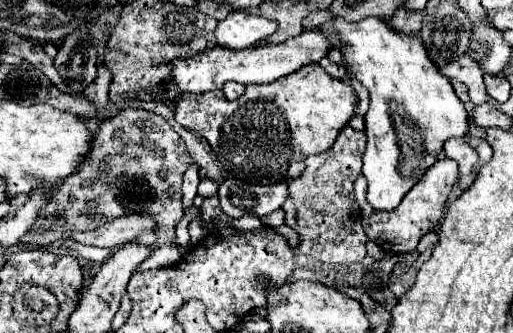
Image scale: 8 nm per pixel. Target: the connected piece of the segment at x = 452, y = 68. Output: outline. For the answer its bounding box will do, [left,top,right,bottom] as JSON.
[443,55,489,105]

